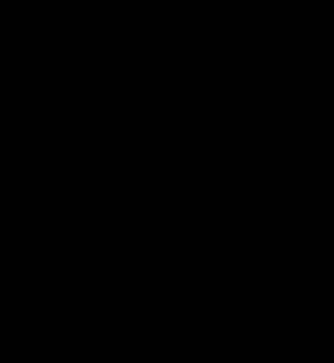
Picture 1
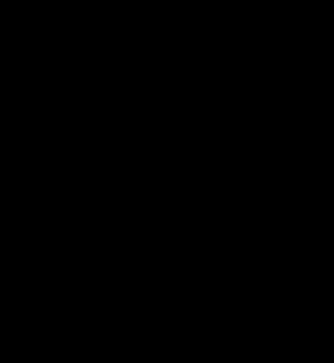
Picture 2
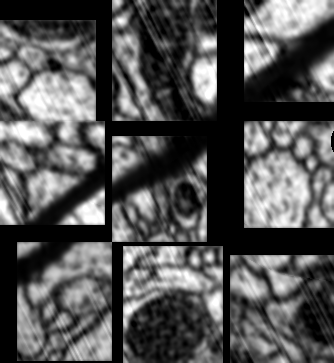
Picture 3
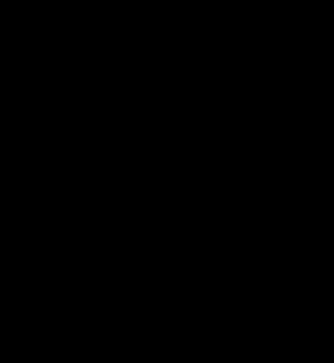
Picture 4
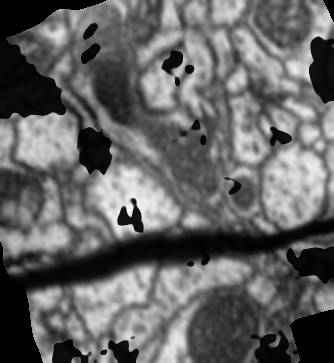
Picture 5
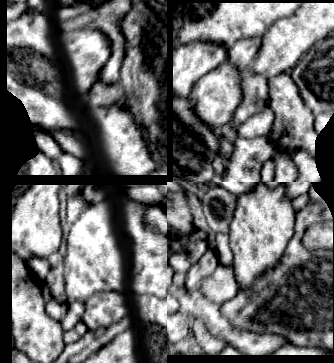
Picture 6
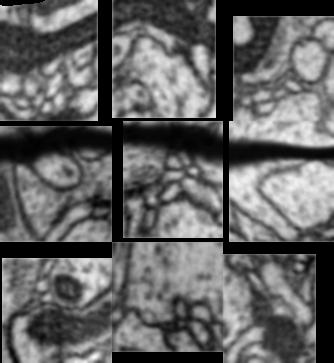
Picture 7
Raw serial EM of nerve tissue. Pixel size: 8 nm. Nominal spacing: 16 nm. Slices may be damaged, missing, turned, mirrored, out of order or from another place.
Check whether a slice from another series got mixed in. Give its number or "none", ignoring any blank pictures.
7

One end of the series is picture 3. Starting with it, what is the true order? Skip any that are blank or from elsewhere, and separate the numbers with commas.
3, 5, 6

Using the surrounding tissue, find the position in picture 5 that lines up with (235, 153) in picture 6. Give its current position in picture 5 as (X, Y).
(230, 113)

